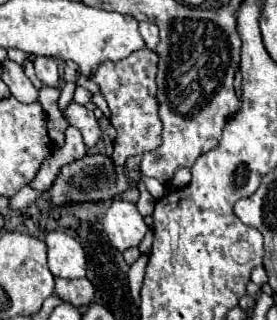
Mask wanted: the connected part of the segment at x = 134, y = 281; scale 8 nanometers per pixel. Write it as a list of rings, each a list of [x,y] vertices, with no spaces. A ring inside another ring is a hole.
[[[140,255],[138,261],[136,261],[136,263],[130,267],[130,271],[128,271],[130,291],[132,291],[132,297],[136,299],[136,303],[138,303],[138,297],[140,297],[140,287],[142,287],[142,279],[144,279],[146,261],[148,261],[148,255]]]

